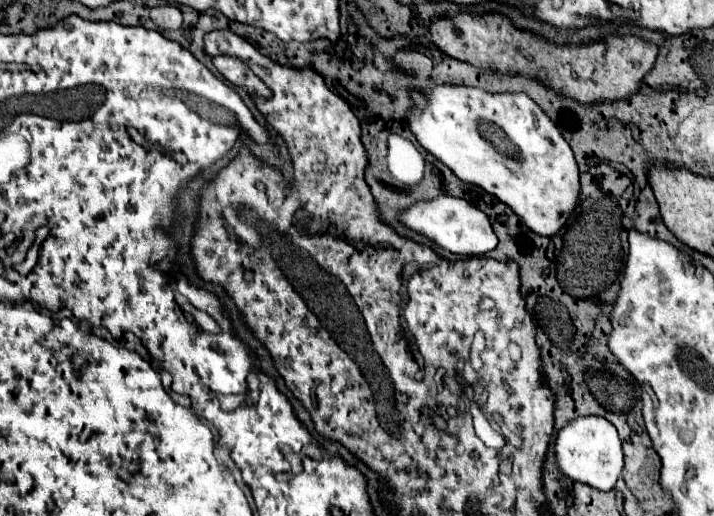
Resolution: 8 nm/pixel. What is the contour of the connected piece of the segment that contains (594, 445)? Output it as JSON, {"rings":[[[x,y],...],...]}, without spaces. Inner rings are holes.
{"rings":[[[578,417],[558,431],[556,437],[558,469],[572,481],[580,481],[598,491],[612,491],[622,471],[622,443],[616,427],[604,417]]]}

